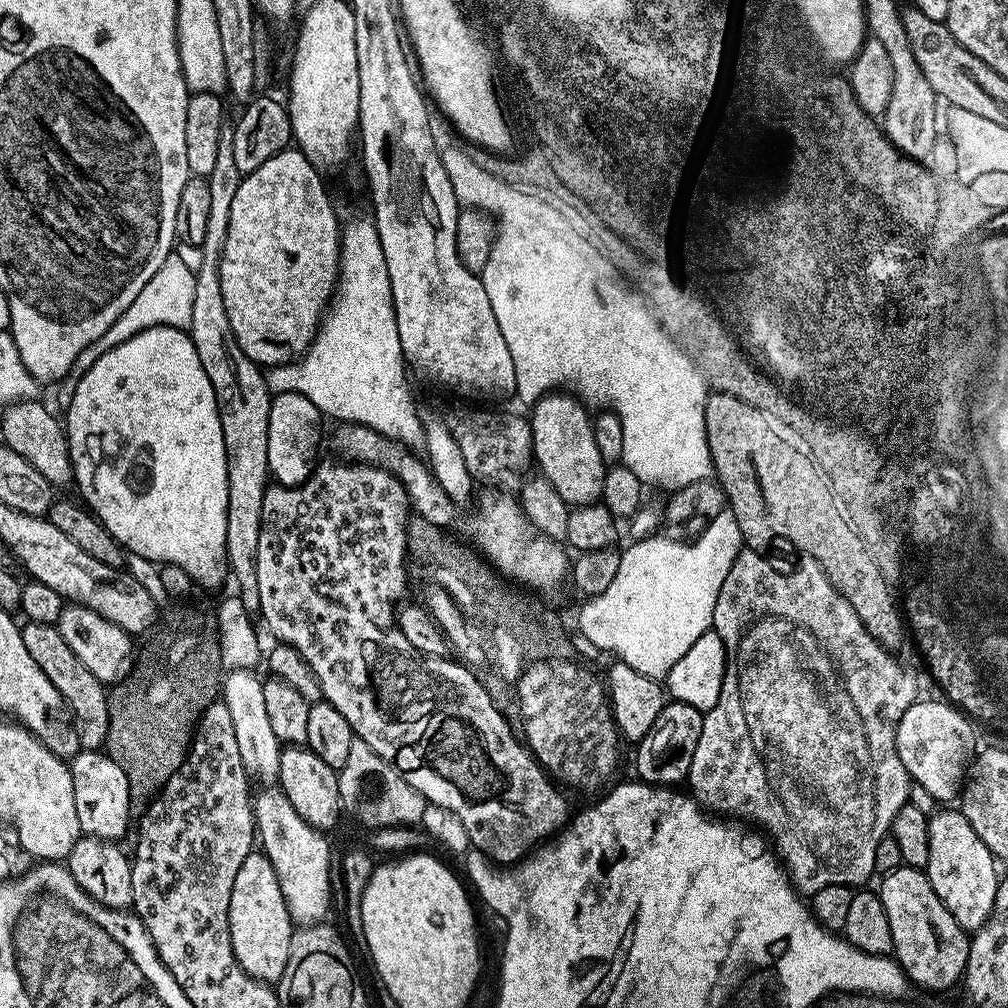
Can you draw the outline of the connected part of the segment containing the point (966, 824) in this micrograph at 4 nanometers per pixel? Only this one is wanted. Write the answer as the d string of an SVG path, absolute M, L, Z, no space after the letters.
M963 812L931 813L928 821L929 858L926 867L928 881L932 884L932 893L942 901L946 910L965 930L975 930L983 926L991 907L998 881L996 872L997 857L974 834L974 826L965 818Z

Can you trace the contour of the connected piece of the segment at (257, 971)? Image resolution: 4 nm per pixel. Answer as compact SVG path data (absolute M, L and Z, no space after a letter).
M254 850L238 866L238 875L234 877L234 886L230 890L230 942L234 946L234 954L246 970L256 980L278 982L282 978L282 970L286 970L286 962L290 958L290 946L294 921L288 912L286 898L282 898L282 886L278 886L278 874L270 862L270 858L263 851Z

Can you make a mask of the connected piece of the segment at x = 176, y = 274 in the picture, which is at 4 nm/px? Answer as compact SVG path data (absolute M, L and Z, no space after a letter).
M179 254L168 256L166 262L162 262L162 266L158 266L154 278L150 278L150 282L146 282L146 286L142 286L138 298L134 298L134 302L130 302L130 306L126 306L126 310L122 310L118 322L114 322L114 326L110 326L110 330L106 330L106 334L102 334L102 338L90 342L90 346L86 346L86 350L82 350L82 354L78 354L78 358L74 358L74 366L70 366L70 370L66 370L64 380L74 386L82 378L82 374L86 374L86 370L90 370L90 366L94 366L94 362L98 362L98 358L102 358L102 354L114 350L114 346L122 346L122 342L126 342L126 338L134 338L134 334L142 334L142 330L150 330L158 326L191 329L195 281L196 274L193 265L188 265Z

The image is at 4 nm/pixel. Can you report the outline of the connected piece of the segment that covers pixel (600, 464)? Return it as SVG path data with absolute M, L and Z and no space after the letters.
M560 390L541 396L531 408L532 455L539 475L544 476L572 508L597 503L602 494L606 465L594 443L593 417L589 409L575 395Z

